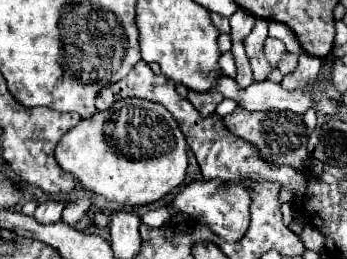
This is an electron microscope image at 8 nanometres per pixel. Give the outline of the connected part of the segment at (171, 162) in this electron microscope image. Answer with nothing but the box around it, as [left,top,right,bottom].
[56,98,186,208]

